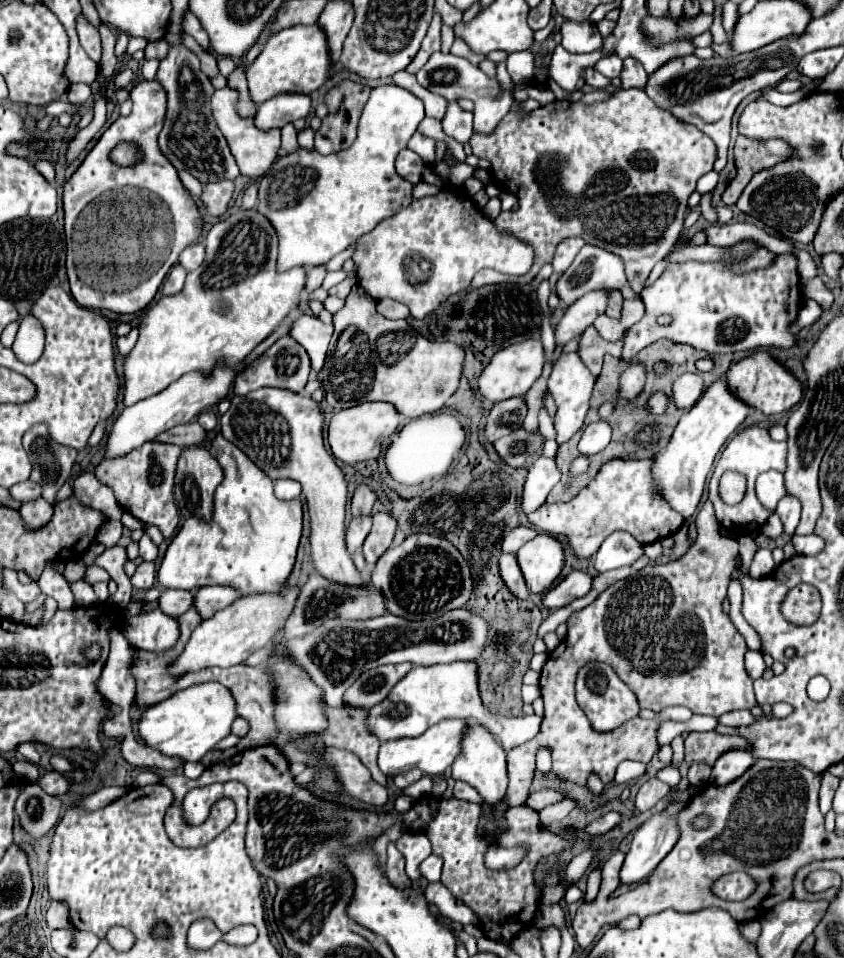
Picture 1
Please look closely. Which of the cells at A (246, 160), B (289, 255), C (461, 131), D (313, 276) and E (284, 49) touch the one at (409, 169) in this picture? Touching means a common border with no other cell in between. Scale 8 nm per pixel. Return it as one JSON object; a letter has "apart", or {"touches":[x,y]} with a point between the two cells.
{"A":"apart","B":{"touches":[396,170]},"C":"apart","D":"apart","E":"apart"}

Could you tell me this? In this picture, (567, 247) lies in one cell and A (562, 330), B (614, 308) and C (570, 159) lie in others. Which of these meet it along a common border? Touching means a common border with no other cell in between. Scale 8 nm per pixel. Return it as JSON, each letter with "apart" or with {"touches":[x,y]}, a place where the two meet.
{"A":"apart","B":"apart","C":{"touches":[564,240]}}

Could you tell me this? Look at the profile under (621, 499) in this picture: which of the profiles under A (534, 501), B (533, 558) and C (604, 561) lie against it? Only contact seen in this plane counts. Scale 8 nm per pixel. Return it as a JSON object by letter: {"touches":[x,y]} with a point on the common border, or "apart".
{"A":{"touches":[537,509]},"B":{"touches":[552,536]},"C":{"touches":[615,532]}}

